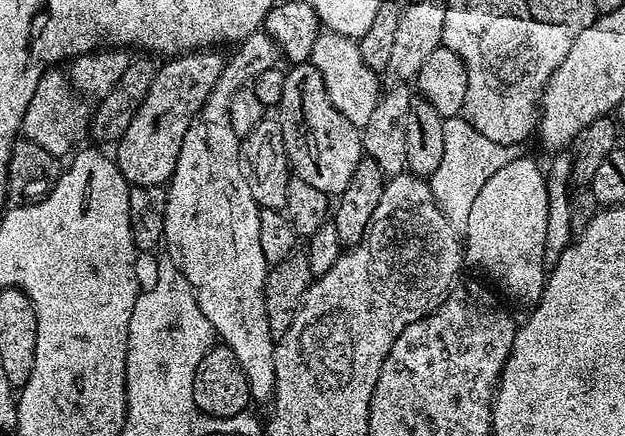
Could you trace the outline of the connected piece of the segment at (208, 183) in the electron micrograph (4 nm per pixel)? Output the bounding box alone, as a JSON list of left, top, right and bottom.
[164,32,280,403]

